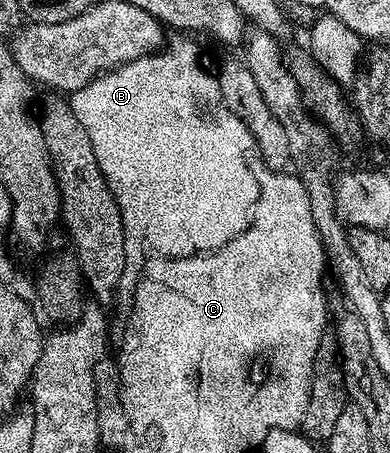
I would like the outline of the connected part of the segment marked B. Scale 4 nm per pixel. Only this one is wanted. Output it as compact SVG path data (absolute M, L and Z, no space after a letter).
M183 39L187 40L175 40L171 45L168 43L162 50L152 51L112 72L96 77L88 85L82 86L69 96L73 114L77 114L81 126L85 126L85 134L89 134L89 142L93 142L93 150L97 154L97 166L101 166L101 174L105 174L105 182L109 182L109 190L113 190L113 198L123 218L125 244L131 244L131 220L135 220L135 232L139 232L139 240L151 240L155 248L176 253L179 257L214 252L215 249L225 247L230 240L240 236L256 219L260 195L259 176L247 161L247 151L252 151L253 148L251 131L247 129L241 118L235 116L221 103L218 79L212 73L210 76L203 69L203 64L199 61L199 48L191 41L194 39Z

